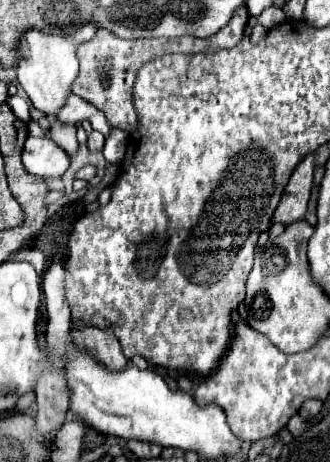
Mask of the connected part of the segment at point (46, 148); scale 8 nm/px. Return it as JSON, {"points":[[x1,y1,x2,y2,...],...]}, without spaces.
{"points":[[27,137,23,147,23,165,31,175,63,177,69,167,69,155,49,137]]}

